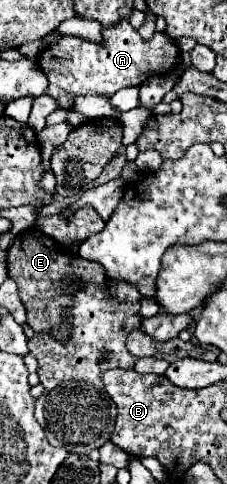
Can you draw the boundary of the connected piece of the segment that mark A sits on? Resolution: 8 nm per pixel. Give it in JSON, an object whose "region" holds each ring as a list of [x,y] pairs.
{"region":[[[127,19],[119,21],[115,27],[103,29],[103,39],[107,43],[105,47],[87,39],[63,35],[37,57],[37,65],[49,79],[45,95],[53,97],[59,109],[73,109],[75,97],[79,95],[113,97],[123,87],[141,85],[153,75],[167,75],[177,67],[181,55],[177,43],[165,33],[155,33],[151,39],[141,39],[137,29],[131,27]]]}

